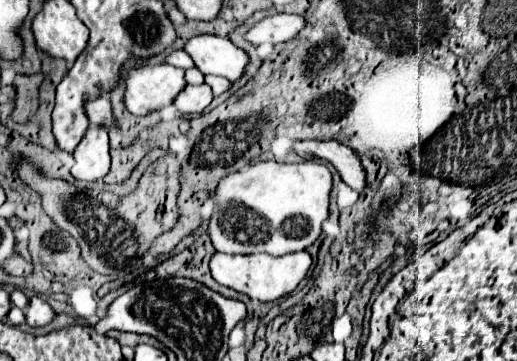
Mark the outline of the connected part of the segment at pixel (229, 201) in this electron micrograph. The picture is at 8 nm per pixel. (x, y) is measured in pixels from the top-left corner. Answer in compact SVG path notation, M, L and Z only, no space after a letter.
M312 160L302 164L280 164L280 162L258 162L246 166L224 180L216 188L216 210L210 218L208 234L216 252L226 254L258 254L284 256L290 252L306 250L322 234L322 222L330 216L330 192L332 192L332 172Z

